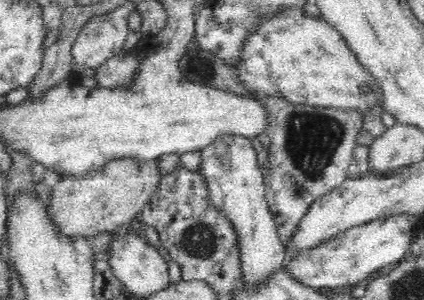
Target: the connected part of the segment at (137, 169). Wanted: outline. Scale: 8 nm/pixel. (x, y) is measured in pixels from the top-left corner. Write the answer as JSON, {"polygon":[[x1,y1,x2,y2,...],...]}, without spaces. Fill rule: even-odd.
{"polygon":[[120,156,105,163,100,169,77,176,63,176,53,185,48,212,54,216,58,230,70,234,92,237,112,232,120,225,128,225,137,213,149,203,160,185,158,158,140,160,138,156]]}

